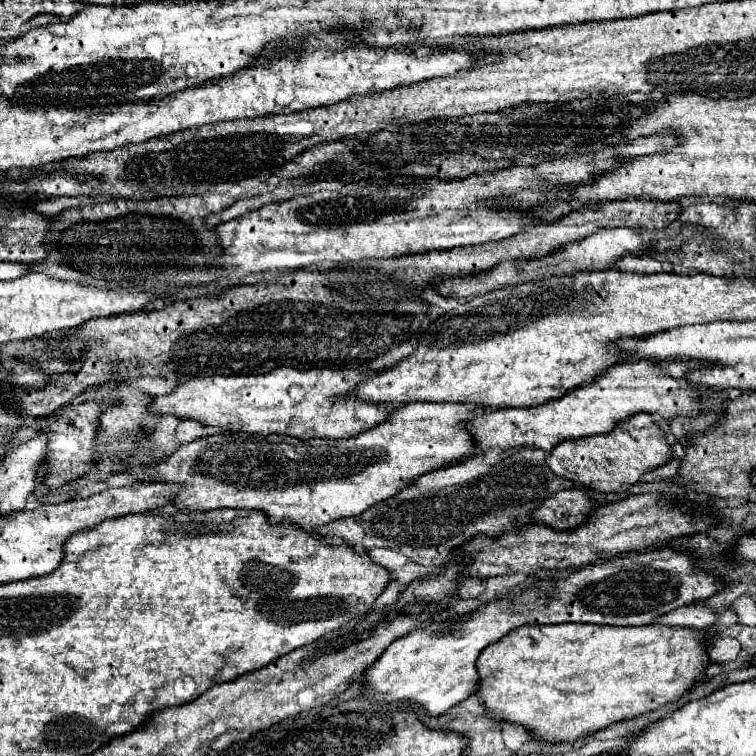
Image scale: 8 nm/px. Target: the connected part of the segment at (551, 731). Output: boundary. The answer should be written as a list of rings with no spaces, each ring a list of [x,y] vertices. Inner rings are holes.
[[[553,624],[553,626],[521,626],[501,638],[499,642],[487,646],[483,654],[477,660],[477,672],[481,676],[479,684],[479,696],[485,702],[485,708],[495,714],[499,720],[505,722],[517,722],[527,726],[535,738],[543,742],[575,742],[577,738],[583,738],[587,734],[593,734],[601,728],[607,728],[609,724],[641,716],[645,712],[653,712],[659,706],[665,706],[669,702],[677,702],[683,694],[687,694],[693,686],[693,682],[699,682],[705,678],[705,668],[709,666],[709,656],[707,656],[707,646],[709,646],[709,630],[697,630],[697,628],[677,628],[677,626],[661,626],[661,624],[649,624],[649,626],[629,626],[629,628],[619,628],[619,626],[597,626],[597,624]]]

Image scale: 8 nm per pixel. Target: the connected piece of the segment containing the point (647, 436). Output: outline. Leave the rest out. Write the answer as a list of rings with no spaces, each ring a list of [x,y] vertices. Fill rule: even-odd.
[[[635,414],[617,424],[613,432],[565,440],[547,454],[547,466],[561,478],[577,482],[595,492],[627,492],[645,472],[667,464],[673,458],[673,446],[665,440],[659,422],[651,414]]]

